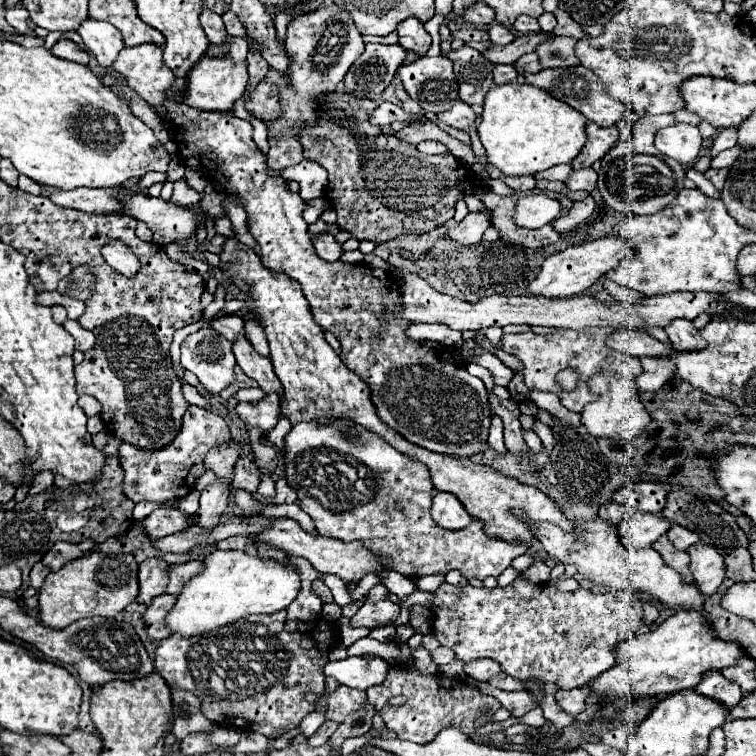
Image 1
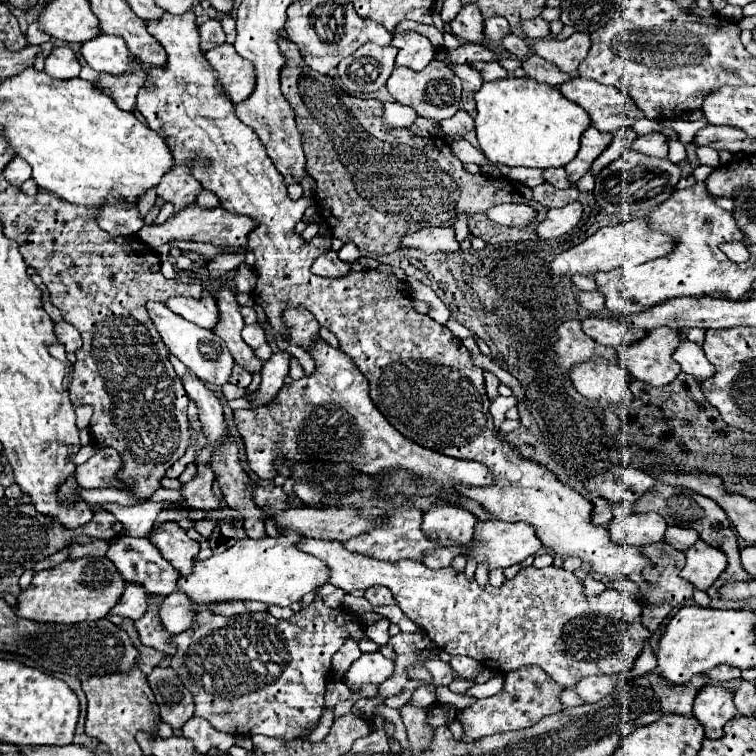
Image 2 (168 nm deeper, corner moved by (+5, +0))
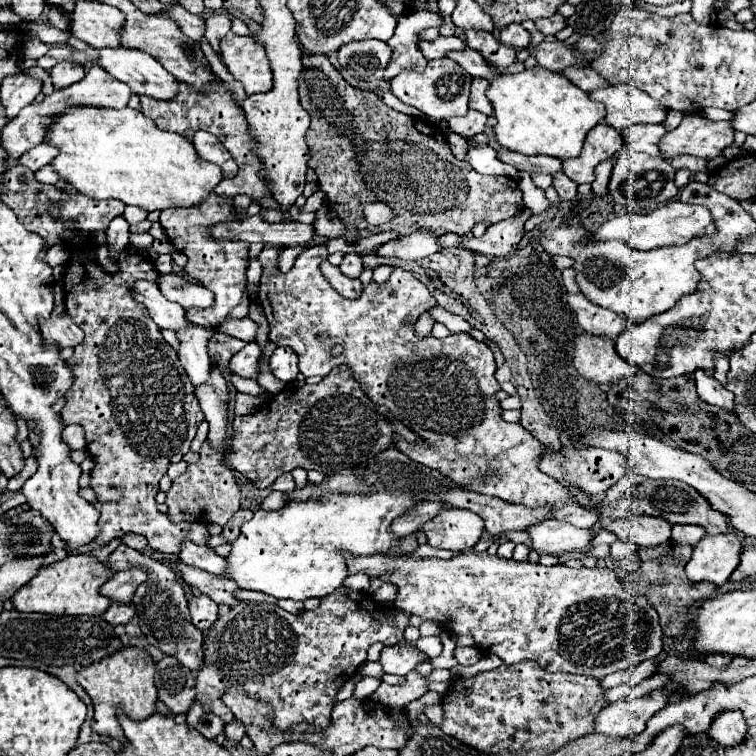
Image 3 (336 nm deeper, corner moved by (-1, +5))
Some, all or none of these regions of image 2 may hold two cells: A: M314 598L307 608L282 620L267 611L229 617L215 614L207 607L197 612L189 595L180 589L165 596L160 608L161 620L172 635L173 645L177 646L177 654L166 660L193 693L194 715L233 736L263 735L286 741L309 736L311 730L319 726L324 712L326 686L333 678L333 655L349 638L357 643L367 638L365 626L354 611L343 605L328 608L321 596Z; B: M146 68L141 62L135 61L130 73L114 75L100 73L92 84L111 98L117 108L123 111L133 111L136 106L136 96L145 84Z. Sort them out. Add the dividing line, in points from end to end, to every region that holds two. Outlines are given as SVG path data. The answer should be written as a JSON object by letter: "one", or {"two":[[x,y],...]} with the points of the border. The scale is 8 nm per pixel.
{"A":{"two":[[197,612],[193,625],[172,635]]},"B":"one"}

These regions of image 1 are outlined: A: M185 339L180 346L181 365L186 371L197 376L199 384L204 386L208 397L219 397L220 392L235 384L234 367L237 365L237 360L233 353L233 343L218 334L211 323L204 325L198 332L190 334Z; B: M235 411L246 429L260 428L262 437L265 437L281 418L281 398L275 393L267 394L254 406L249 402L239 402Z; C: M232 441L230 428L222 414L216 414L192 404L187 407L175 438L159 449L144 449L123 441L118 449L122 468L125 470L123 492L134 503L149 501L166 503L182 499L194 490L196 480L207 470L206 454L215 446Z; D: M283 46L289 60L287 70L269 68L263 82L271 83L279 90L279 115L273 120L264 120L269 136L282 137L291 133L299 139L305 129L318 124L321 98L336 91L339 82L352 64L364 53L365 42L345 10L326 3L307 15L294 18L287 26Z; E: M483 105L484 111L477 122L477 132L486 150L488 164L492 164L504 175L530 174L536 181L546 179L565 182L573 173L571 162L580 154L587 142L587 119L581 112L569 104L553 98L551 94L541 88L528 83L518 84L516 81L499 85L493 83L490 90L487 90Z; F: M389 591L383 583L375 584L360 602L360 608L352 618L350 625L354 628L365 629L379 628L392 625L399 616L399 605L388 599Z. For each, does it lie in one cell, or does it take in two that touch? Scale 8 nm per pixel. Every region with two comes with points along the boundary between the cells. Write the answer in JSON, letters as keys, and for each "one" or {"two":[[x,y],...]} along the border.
{"A":"one","B":"one","C":"one","D":"one","E":{"two":[[570,164],[558,163],[543,169],[534,176]]},"F":"one"}

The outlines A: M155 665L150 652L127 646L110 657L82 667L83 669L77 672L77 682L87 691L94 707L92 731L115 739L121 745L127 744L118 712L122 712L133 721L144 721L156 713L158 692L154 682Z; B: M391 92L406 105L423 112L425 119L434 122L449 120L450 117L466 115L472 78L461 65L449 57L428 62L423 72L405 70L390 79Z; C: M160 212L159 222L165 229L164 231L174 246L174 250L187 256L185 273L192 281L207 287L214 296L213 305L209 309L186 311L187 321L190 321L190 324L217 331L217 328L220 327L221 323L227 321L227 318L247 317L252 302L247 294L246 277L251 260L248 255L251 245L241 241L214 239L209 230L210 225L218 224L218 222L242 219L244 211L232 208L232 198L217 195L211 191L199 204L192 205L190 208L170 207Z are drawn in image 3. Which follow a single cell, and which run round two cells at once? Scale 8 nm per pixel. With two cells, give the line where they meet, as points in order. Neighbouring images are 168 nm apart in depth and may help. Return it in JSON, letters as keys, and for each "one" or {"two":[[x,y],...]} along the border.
{"A":"one","B":"one","C":"one"}

